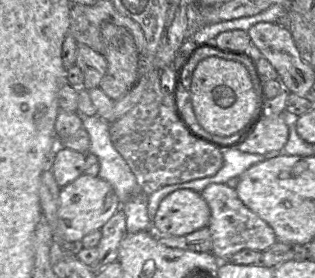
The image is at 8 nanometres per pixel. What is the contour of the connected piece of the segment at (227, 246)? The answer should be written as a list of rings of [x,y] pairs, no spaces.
[[[212,183],[205,187],[201,196],[210,207],[211,216],[208,228],[212,236],[211,253],[221,262],[229,259],[237,252],[251,249],[263,252],[277,242],[273,229],[256,213],[251,211],[238,197],[234,188],[227,184]]]

